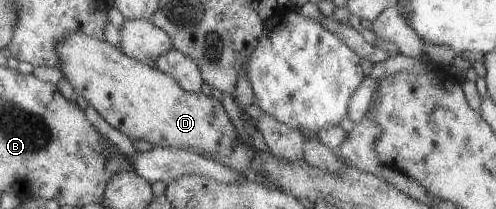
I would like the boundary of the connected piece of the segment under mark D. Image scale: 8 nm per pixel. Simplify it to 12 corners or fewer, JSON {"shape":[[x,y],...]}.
{"shape":[[78,30],[62,78],[128,139],[216,154],[220,100]]}

